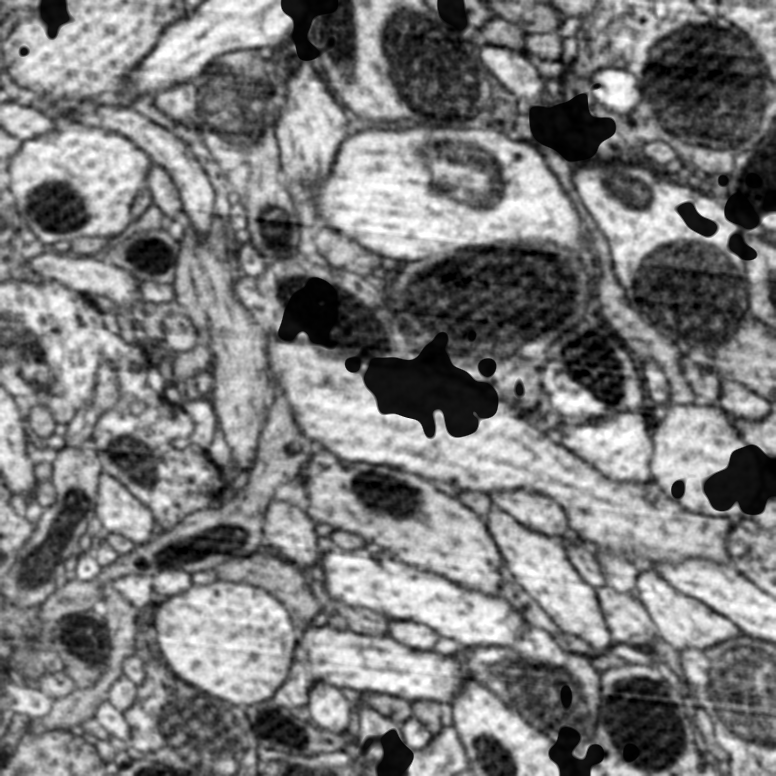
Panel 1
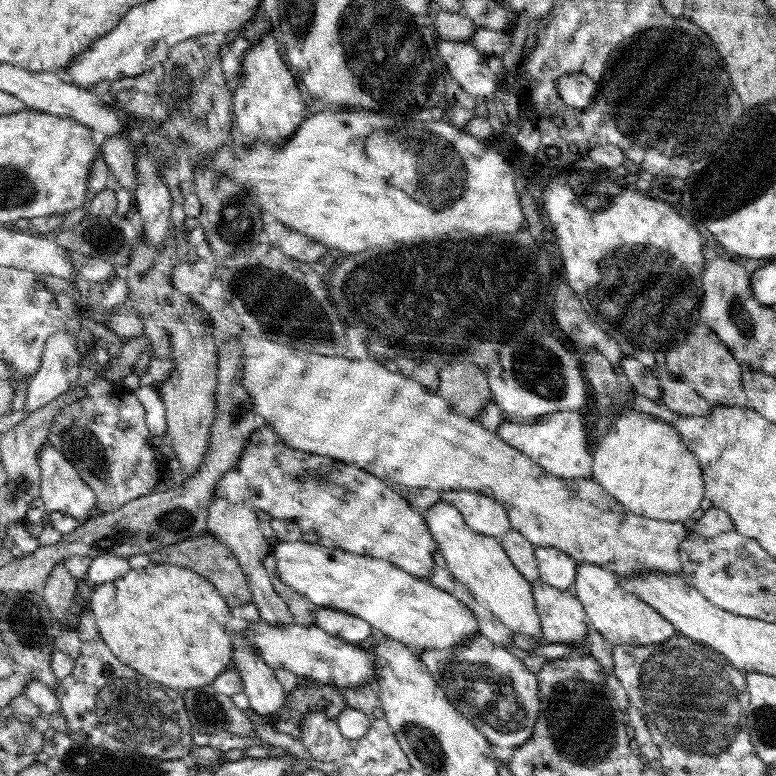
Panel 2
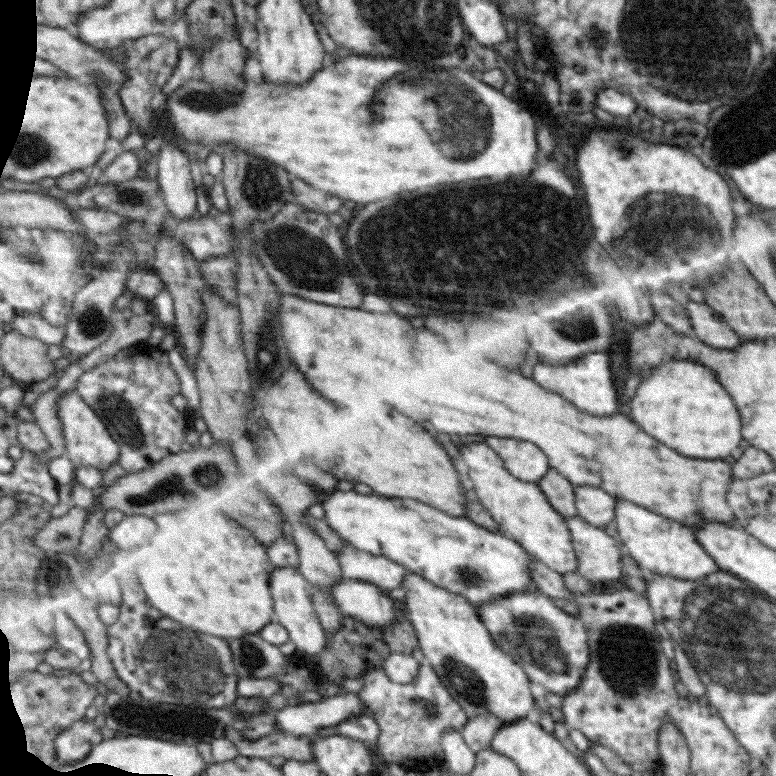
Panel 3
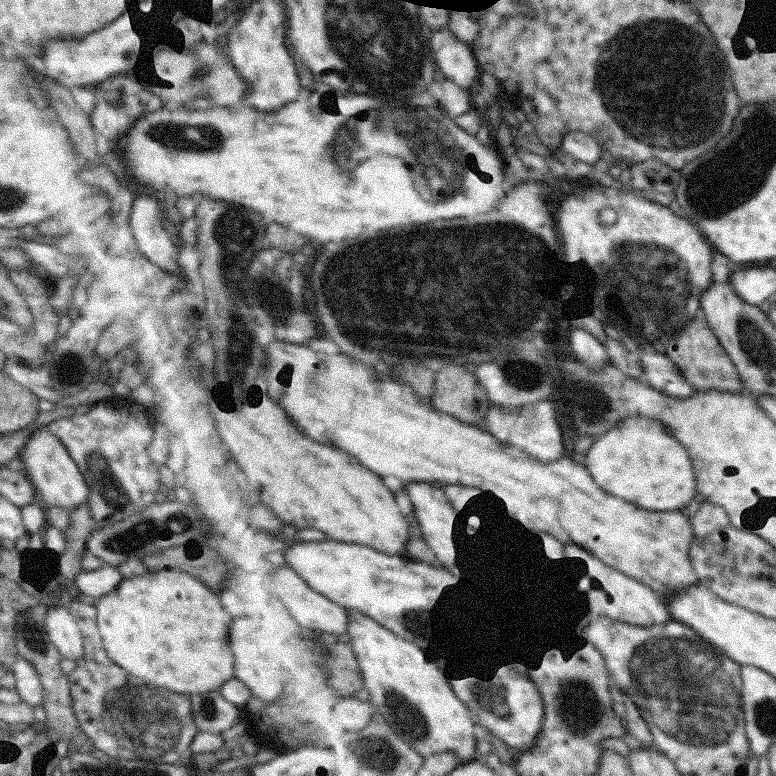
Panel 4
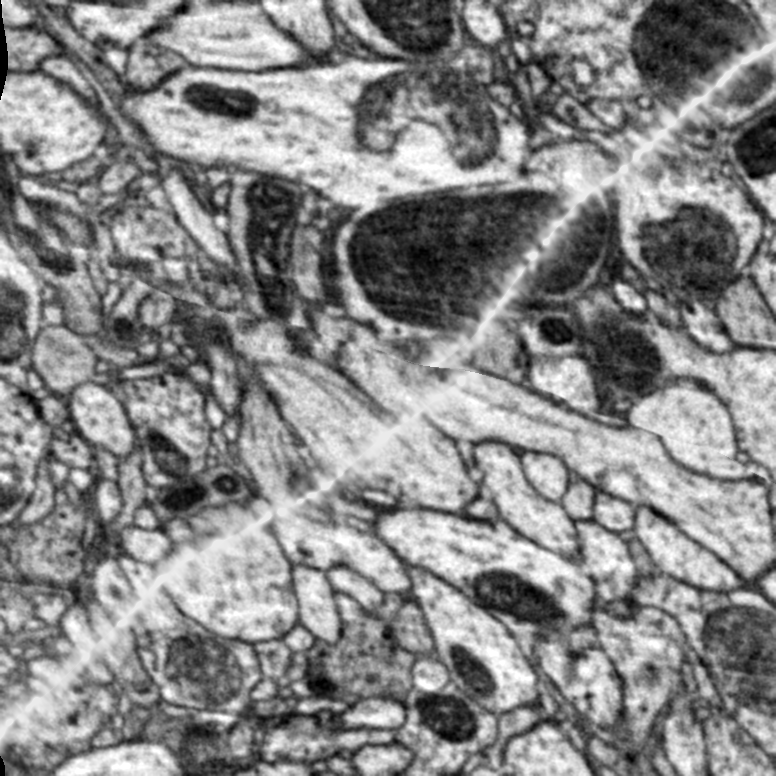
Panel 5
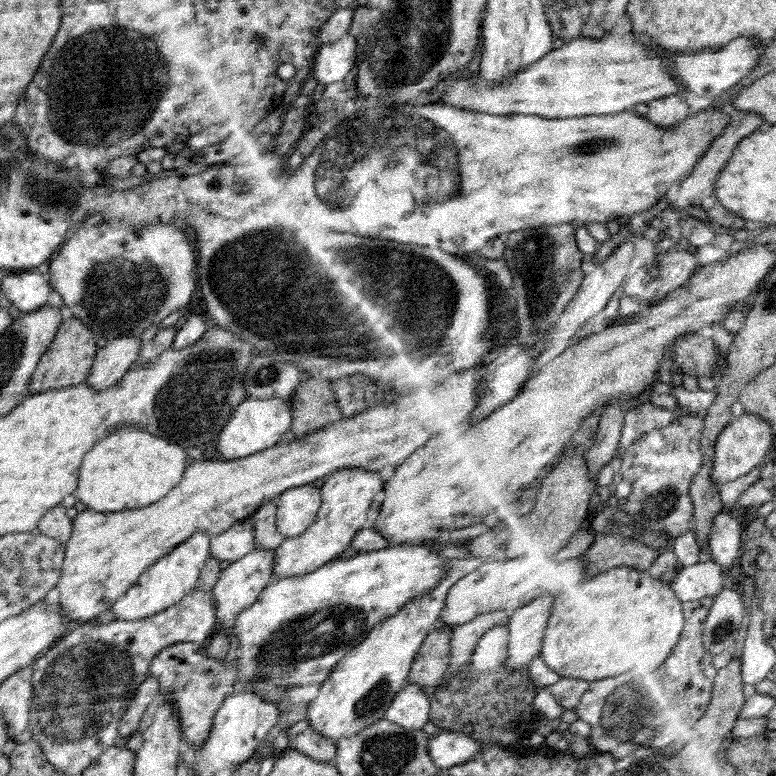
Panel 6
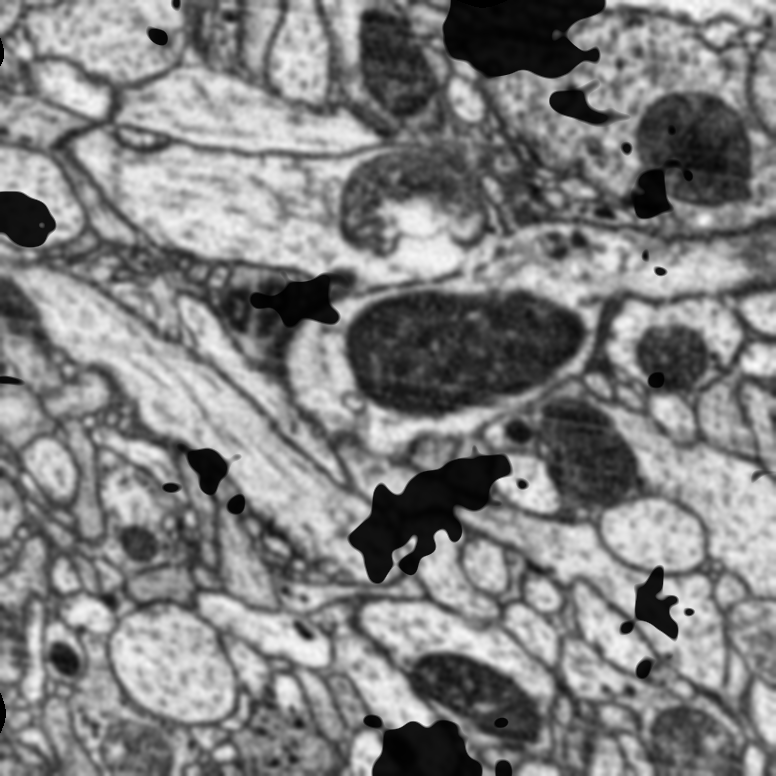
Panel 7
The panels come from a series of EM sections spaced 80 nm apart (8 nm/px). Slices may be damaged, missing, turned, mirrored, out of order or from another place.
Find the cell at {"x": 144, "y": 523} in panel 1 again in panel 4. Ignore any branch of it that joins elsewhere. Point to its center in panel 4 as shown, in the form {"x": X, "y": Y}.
{"x": 57, "y": 476}

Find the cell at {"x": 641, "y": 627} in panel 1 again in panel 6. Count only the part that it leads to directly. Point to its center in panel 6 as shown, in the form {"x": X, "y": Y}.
{"x": 239, "y": 583}

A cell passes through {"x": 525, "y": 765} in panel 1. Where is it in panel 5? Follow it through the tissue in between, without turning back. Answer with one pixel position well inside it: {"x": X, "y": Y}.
{"x": 483, "y": 659}

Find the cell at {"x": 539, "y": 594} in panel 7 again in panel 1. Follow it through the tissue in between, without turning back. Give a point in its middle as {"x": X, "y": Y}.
{"x": 621, "y": 575}

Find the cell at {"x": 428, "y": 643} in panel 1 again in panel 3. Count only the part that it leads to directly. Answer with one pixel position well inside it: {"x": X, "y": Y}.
{"x": 383, "y": 572}

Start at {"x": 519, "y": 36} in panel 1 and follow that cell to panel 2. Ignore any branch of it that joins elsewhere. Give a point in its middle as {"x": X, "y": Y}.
{"x": 451, "y": 27}

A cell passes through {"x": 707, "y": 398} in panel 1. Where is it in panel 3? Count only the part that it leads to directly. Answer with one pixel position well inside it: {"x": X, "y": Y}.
{"x": 675, "y": 314}

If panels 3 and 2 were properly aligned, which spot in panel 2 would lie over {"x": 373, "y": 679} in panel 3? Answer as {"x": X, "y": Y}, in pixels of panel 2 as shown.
{"x": 327, "y": 732}

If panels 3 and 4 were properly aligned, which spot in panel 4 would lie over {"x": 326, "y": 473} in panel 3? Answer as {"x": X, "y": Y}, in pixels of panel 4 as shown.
{"x": 280, "y": 518}

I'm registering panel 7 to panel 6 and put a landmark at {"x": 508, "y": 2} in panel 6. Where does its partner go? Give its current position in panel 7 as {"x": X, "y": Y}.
{"x": 304, "y": 40}

